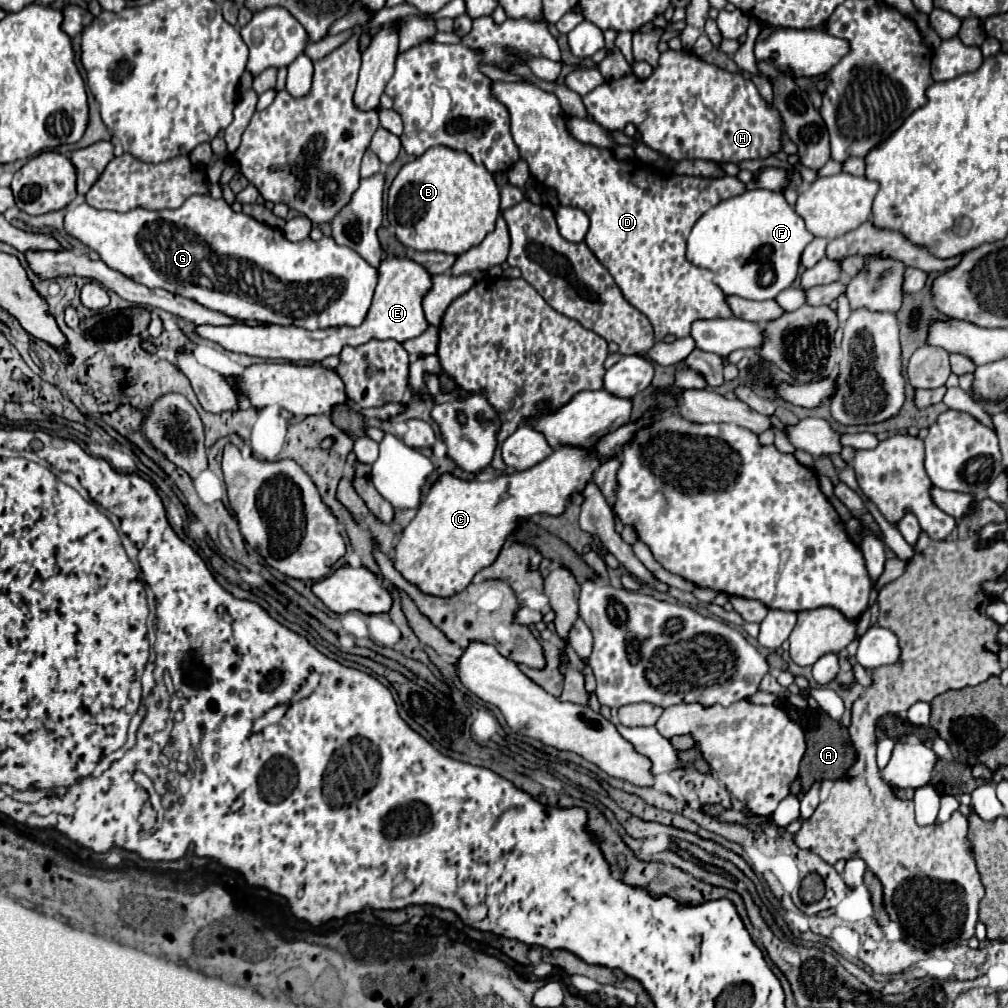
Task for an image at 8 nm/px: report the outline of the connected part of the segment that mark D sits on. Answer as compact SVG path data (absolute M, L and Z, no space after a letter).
M492 83L492 95L504 103L510 111L510 125L514 143L520 149L520 157L528 163L530 175L536 179L542 191L552 189L560 205L570 205L582 209L590 219L590 231L586 233L586 245L596 255L596 259L610 271L626 301L640 309L652 323L656 339L666 335L686 337L690 335L692 323L700 319L724 319L732 317L732 309L726 303L724 291L712 281L708 269L698 269L684 261L686 239L694 223L714 205L742 195L746 185L738 177L726 175L724 179L702 179L686 177L674 173L652 171L634 159L616 159L612 151L598 149L592 145L582 145L568 131L568 115L562 111L560 101L554 93L546 93L532 83Z

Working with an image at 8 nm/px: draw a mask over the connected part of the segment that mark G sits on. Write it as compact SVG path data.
M192 195L188 197L182 207L178 209L160 209L160 211L148 211L148 209L132 209L128 213L116 213L116 211L98 211L94 207L88 207L88 203L72 203L66 209L66 217L64 217L64 227L66 233L76 237L78 241L82 241L84 245L88 245L88 249L96 251L100 255L100 259L112 267L114 271L126 275L128 279L146 285L146 287L160 287L166 289L170 293L182 295L186 299L192 299L208 309L226 313L230 317L236 319L258 319L258 321L266 321L266 323L274 323L274 325L296 325L296 327L304 327L304 329L324 329L324 327L336 327L336 325L352 325L358 327L366 315L368 309L372 305L372 297L374 297L374 289L378 283L378 269L372 267L370 263L366 263L364 259L360 259L360 255L356 255L356 251L352 251L350 247L342 247L336 245L336 241L332 237L322 237L320 241L312 241L310 237L306 237L304 241L288 241L284 237L284 233L280 229L274 229L266 223L256 221L254 217L246 215L246 213L236 213L232 211L232 207L224 201L224 199L214 199L210 195Z

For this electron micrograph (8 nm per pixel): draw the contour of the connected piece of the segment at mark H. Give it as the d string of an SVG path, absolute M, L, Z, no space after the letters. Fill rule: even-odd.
M666 51L660 55L660 61L650 77L638 79L634 73L630 73L622 79L606 81L584 97L584 105L588 115L608 131L624 131L624 127L632 123L642 135L642 141L650 149L674 161L704 159L714 161L718 165L722 163L738 165L750 159L772 157L780 153L784 145L782 115L776 107L766 103L754 81L744 79L740 73L730 73L712 63L706 63L692 51Z

